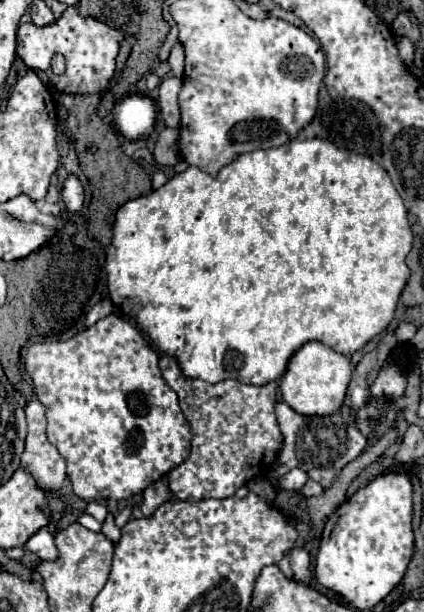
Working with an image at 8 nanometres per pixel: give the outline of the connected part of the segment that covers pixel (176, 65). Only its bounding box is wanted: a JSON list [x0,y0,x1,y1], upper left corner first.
[169,44,185,78]

